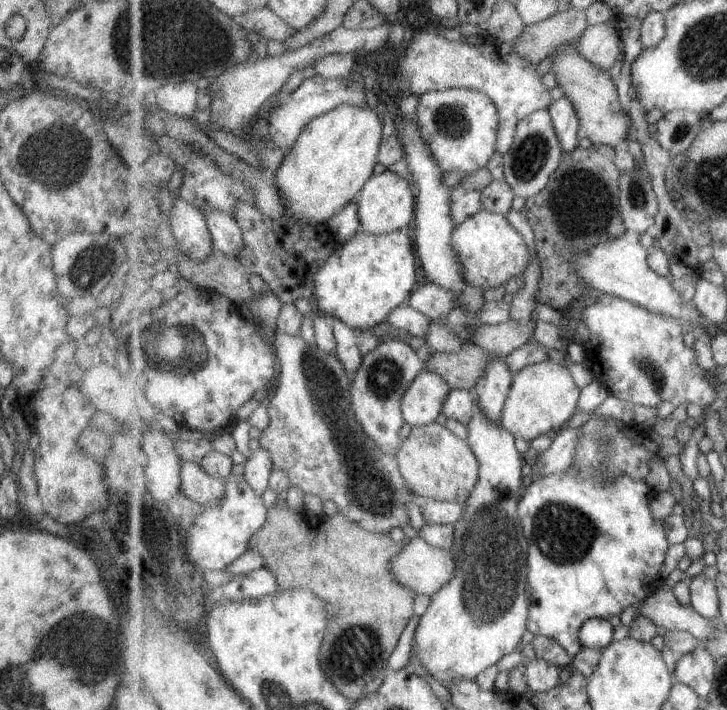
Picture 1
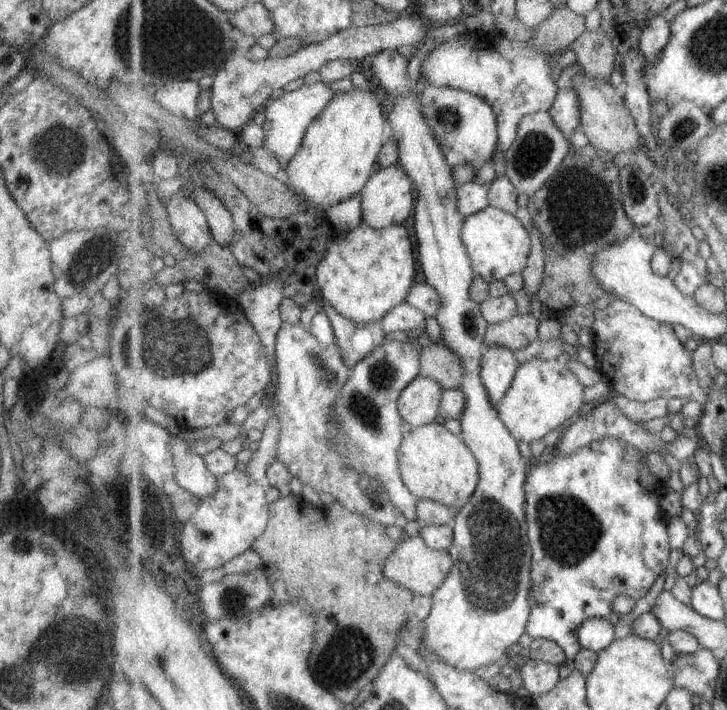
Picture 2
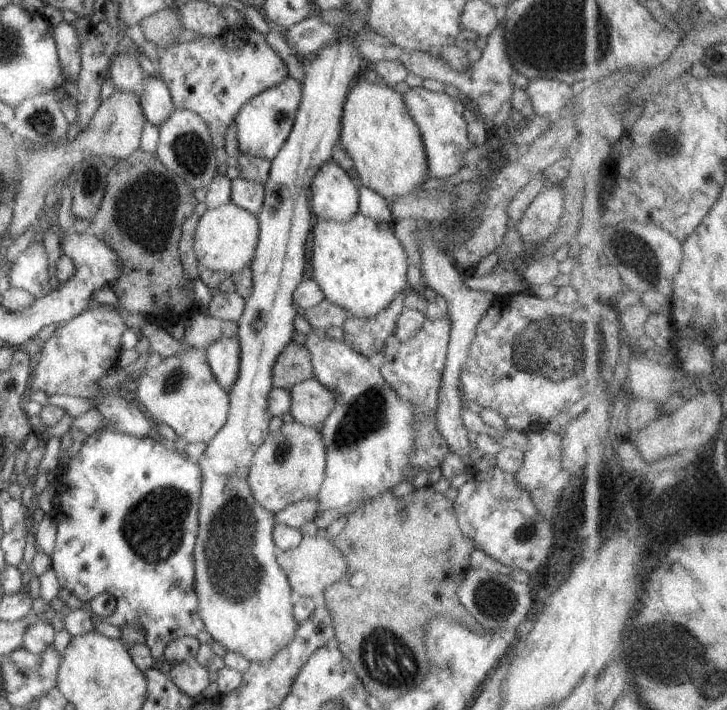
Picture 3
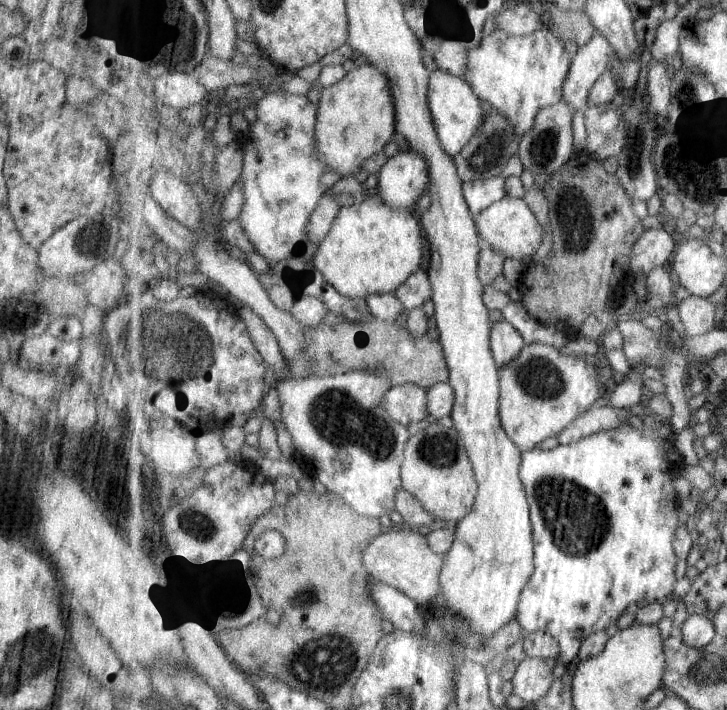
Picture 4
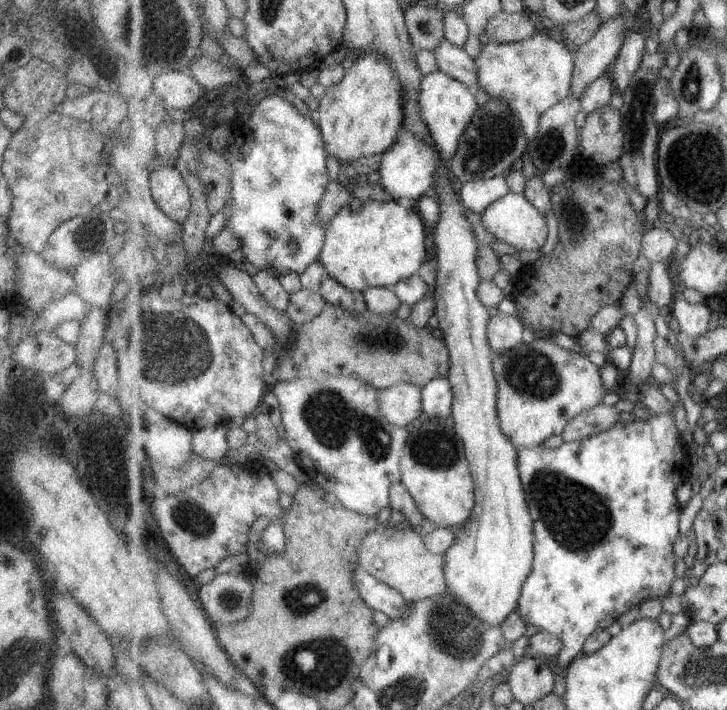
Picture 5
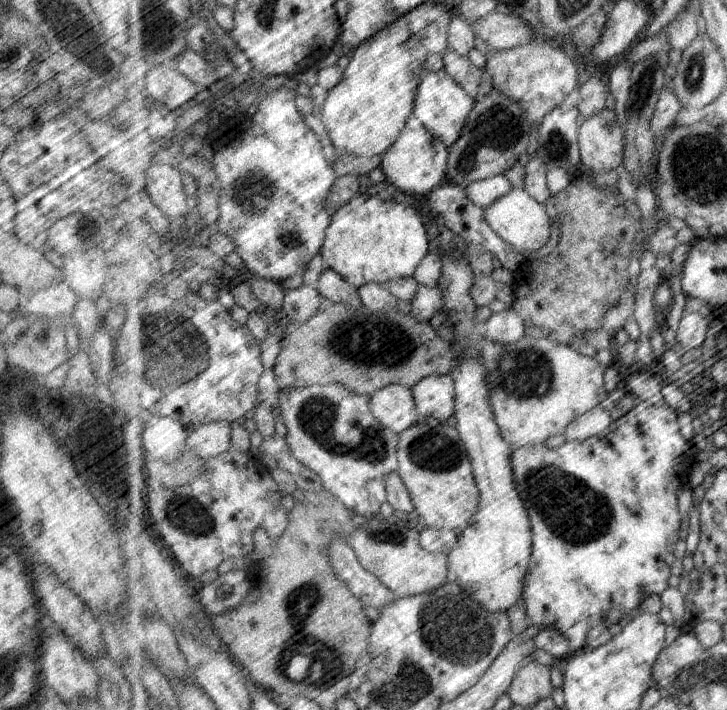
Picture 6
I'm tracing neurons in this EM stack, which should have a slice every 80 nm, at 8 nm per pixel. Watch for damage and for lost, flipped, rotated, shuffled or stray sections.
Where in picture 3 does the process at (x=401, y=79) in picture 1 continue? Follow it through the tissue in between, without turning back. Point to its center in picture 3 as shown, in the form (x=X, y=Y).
(x=213, y=76)

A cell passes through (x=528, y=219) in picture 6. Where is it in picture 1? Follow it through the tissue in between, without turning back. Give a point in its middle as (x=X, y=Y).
(x=494, y=253)

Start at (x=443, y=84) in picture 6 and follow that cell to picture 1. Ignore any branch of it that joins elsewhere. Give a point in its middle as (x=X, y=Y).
(x=462, y=125)

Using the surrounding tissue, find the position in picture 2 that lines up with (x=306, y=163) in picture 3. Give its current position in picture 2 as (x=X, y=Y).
(x=420, y=163)

